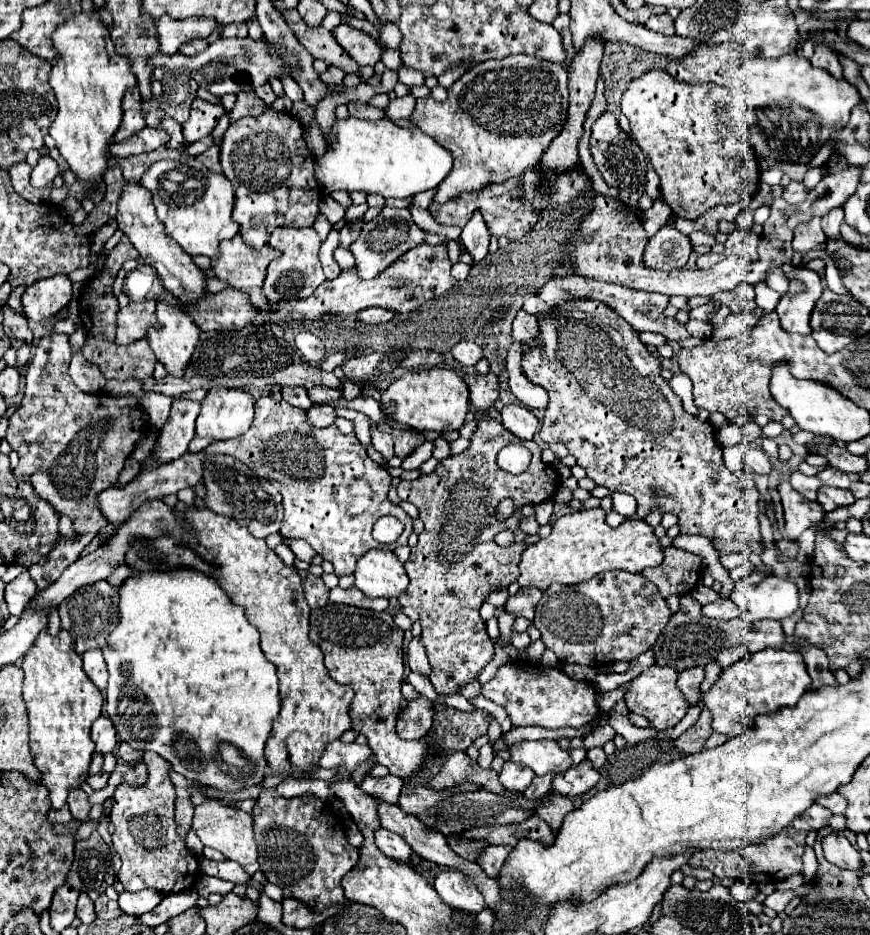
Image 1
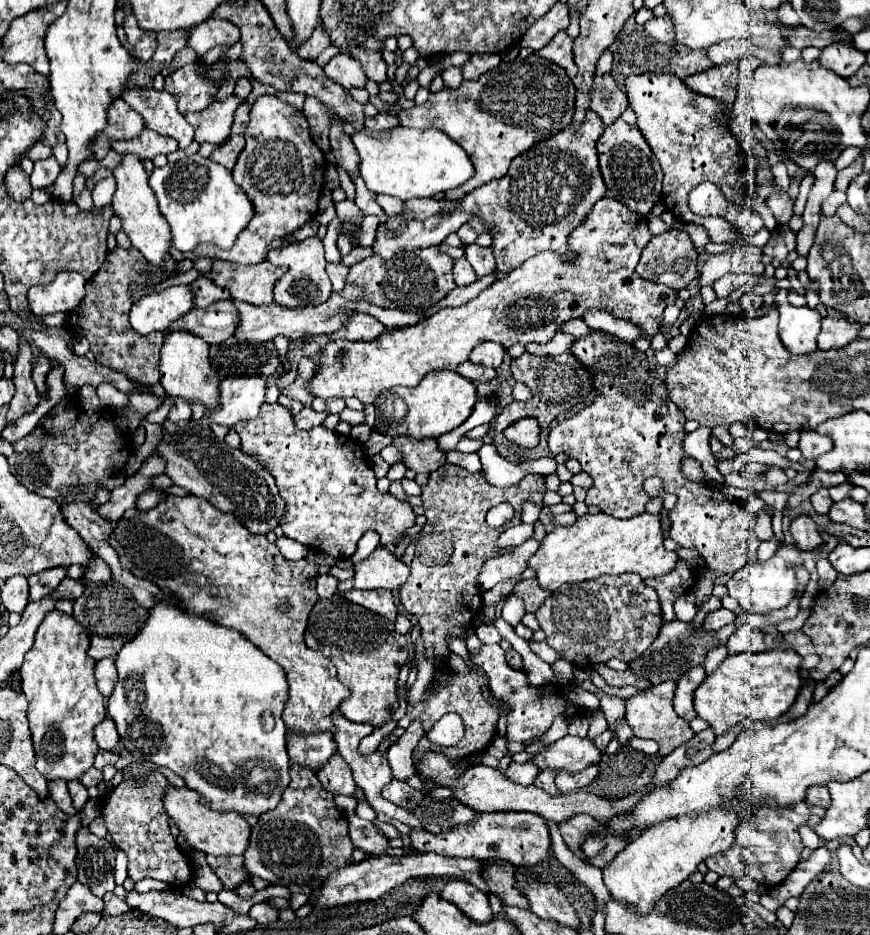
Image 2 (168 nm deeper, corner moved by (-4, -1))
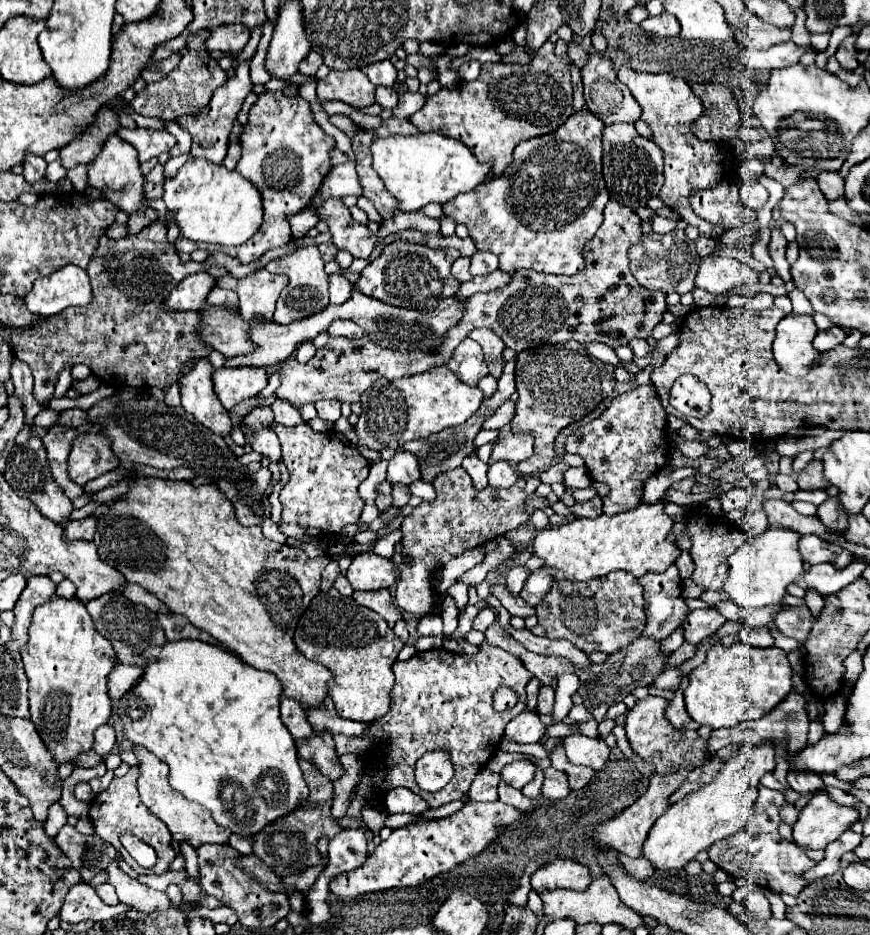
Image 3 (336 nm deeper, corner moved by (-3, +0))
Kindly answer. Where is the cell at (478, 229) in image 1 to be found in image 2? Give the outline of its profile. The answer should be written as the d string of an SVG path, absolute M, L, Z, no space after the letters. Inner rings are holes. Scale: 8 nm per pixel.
M468 244L466 246L466 260L472 264L476 276L486 276L496 270L494 254L490 248L480 248L476 244Z

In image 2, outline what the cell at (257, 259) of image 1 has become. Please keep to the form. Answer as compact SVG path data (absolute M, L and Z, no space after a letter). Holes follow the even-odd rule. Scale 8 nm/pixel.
M214 260L210 270L210 280L218 286L226 286L234 300L242 300L254 306L270 304L274 282L282 278L282 270L270 262L260 262L254 266L240 266L234 262Z

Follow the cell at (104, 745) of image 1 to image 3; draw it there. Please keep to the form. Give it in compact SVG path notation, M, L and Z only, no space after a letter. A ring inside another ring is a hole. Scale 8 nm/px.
M101 725L97 731L95 731L95 745L93 745L93 751L99 753L99 755L109 755L115 747L115 729L111 725Z

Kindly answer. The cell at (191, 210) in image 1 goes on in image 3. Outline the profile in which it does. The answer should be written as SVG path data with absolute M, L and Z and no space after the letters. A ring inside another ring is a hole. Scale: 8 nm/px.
M205 159L187 161L179 173L165 179L163 201L179 227L179 235L211 245L241 245L261 225L263 205L259 191L237 171Z

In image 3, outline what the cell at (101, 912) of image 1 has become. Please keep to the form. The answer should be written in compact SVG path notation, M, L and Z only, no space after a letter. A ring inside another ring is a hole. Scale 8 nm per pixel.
M103 883L103 885L99 885L99 887L97 887L97 895L99 895L107 905L117 905L117 903L119 903L119 899L117 899L115 889L113 889L111 883Z

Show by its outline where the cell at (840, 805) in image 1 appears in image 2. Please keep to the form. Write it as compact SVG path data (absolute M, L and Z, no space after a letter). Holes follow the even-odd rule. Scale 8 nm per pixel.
M810 786L810 788L806 790L806 802L826 808L826 806L830 804L830 794L828 794L828 788L826 788L826 786Z

